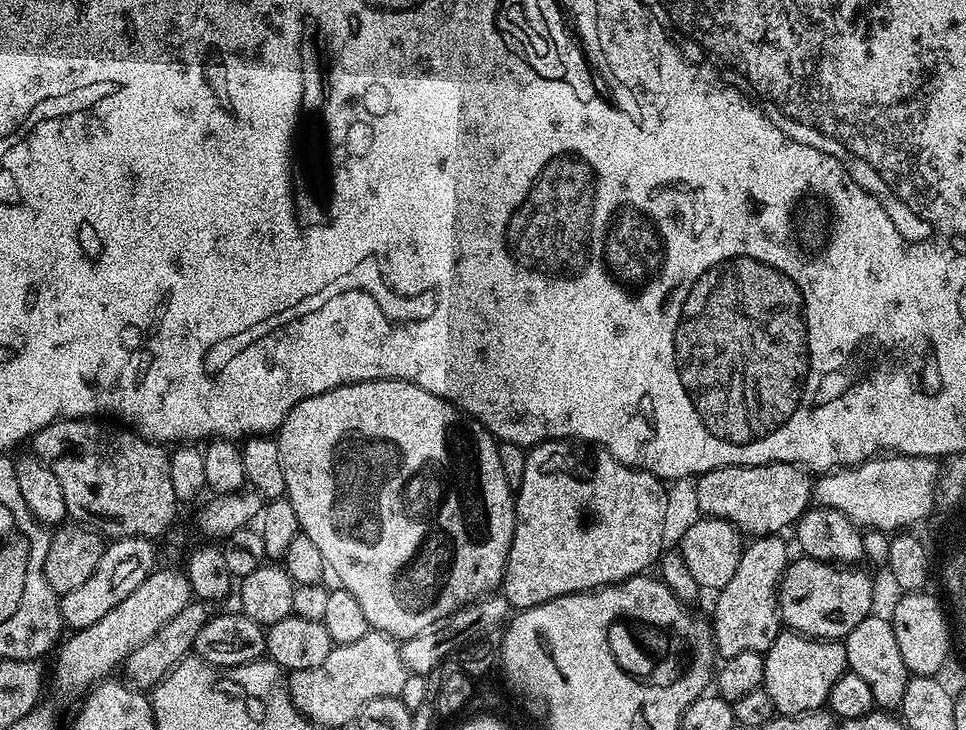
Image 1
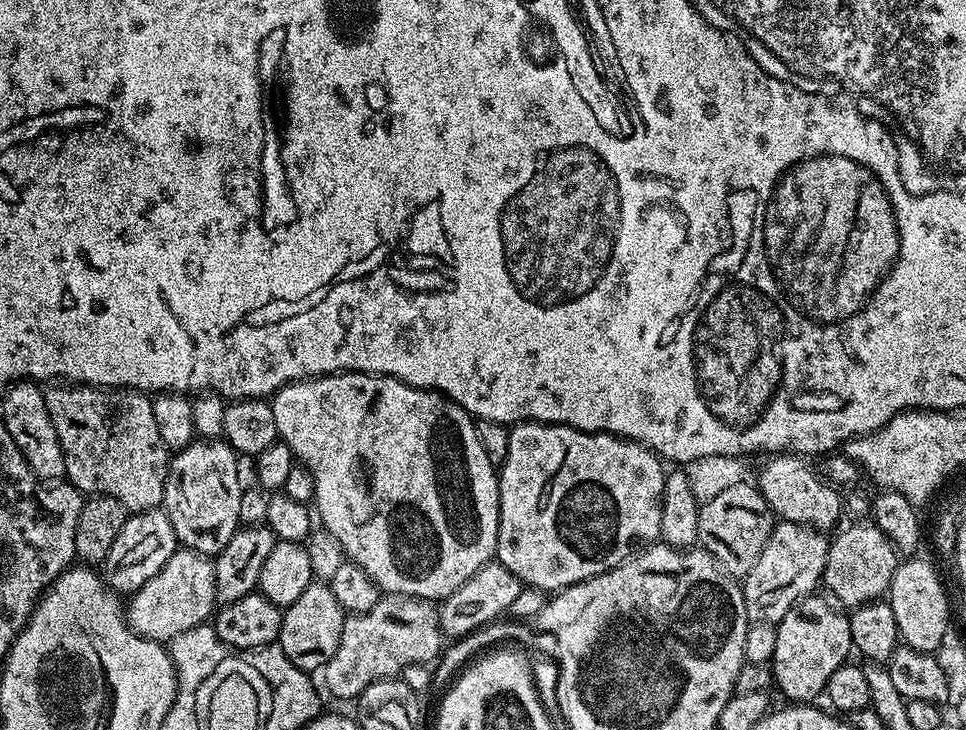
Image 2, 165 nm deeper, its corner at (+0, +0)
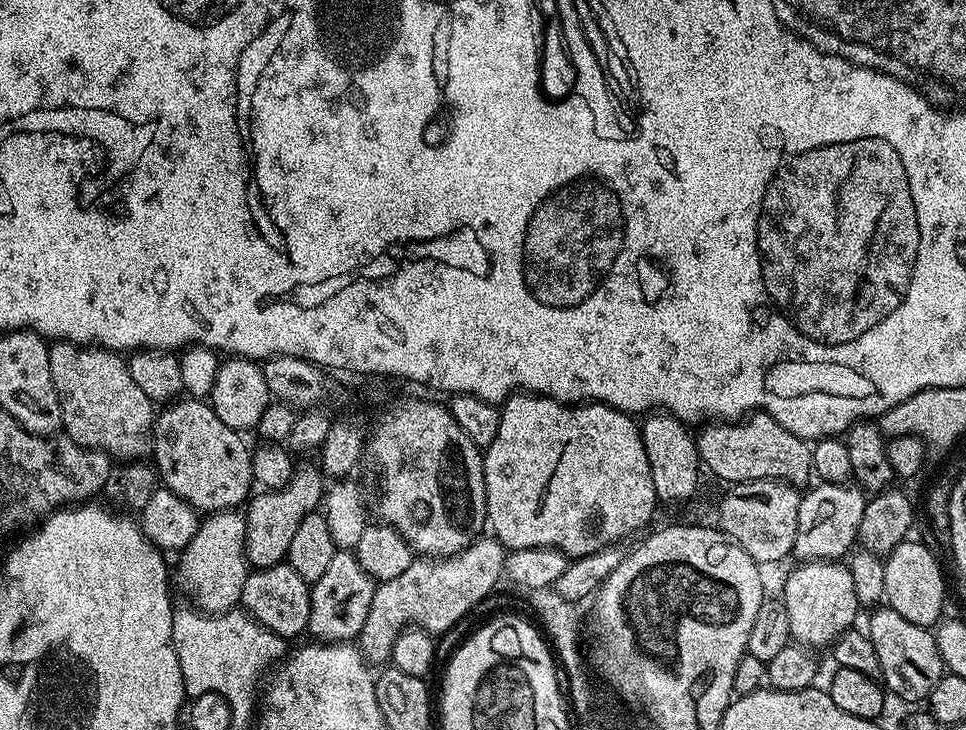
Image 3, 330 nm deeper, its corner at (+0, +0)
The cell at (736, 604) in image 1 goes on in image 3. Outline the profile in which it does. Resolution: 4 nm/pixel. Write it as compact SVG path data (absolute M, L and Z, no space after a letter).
M817 483L817 488L809 487L801 495L798 510L798 534L794 538L792 551L800 562L809 560L839 561L853 551L862 526L862 510L866 510L868 500L865 493L855 483Z

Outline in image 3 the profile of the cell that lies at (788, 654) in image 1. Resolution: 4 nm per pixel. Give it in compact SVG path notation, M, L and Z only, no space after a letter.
M809 560L795 565L797 568L784 580L782 599L786 606L786 614L790 617L790 634L795 643L813 650L827 649L842 633L857 623L856 611L861 611L858 594L854 594L854 581L850 578L847 563L834 560Z

